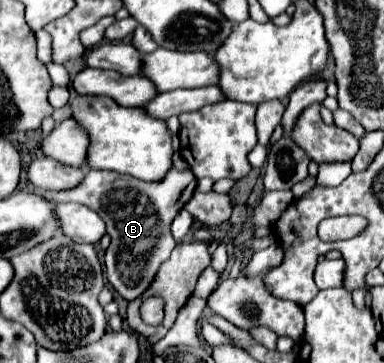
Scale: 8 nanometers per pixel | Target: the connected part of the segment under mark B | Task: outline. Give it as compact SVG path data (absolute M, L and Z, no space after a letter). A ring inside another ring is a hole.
M171 167L165 179L157 183L147 183L113 171L87 171L79 187L67 191L39 191L39 195L49 203L61 203L61 201L83 203L101 215L101 219L107 225L107 233L111 235L111 245L105 251L107 281L123 299L135 299L149 287L159 265L169 259L169 253L175 247L169 225L173 217L191 199L195 187L197 179L195 175L191 175L189 169L179 171ZM127 191L137 195L127 195Z

